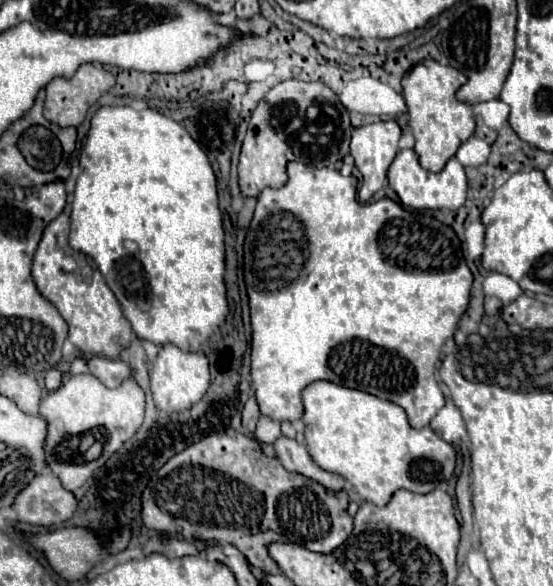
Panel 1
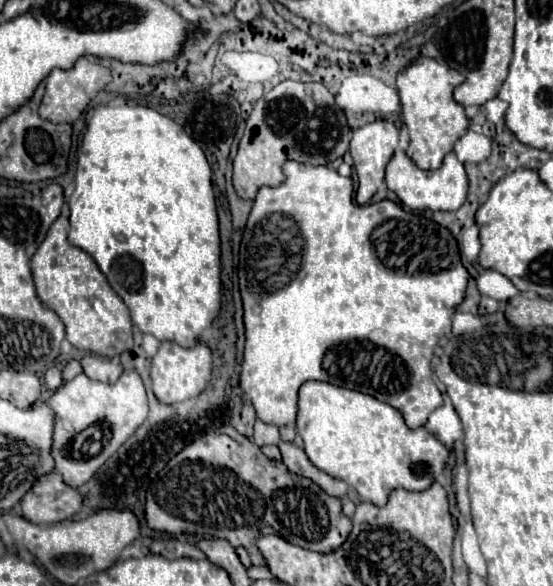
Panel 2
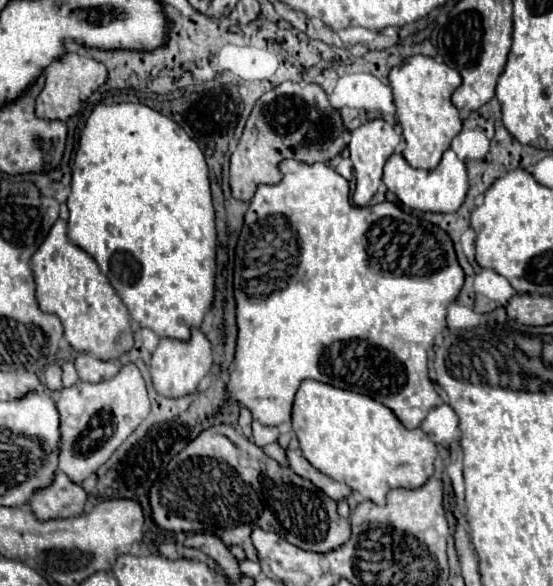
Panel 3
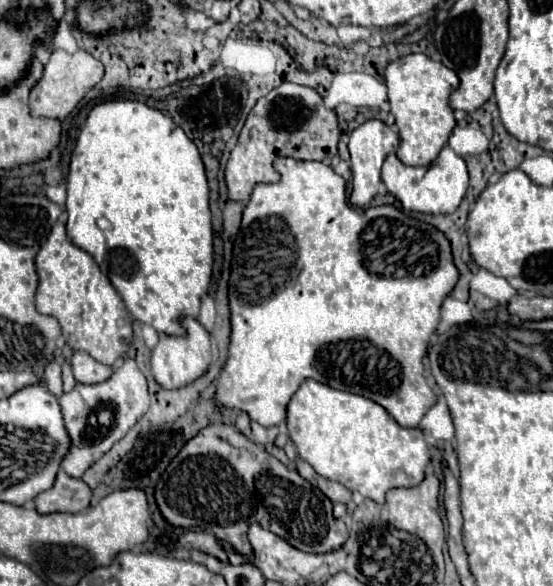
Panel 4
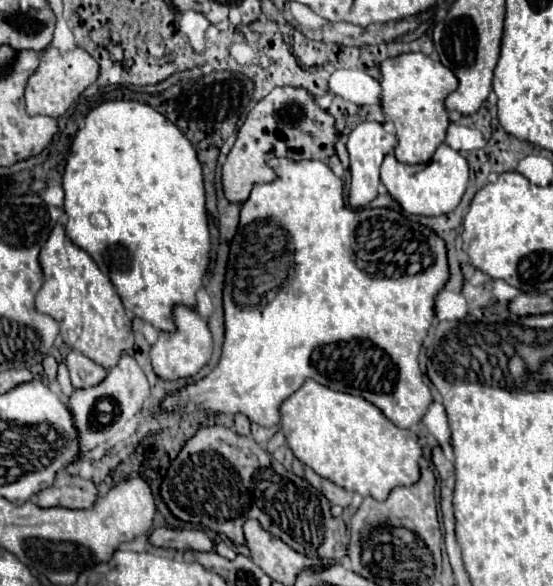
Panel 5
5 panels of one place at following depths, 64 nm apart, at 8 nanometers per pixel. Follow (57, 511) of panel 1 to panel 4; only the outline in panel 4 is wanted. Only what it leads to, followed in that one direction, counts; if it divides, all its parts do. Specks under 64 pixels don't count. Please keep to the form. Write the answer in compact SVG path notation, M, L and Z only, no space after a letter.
M60 470L54 486L38 494L34 498L34 504L40 514L54 514L54 512L76 514L88 508L90 498L92 498L92 490L82 480L74 480Z

